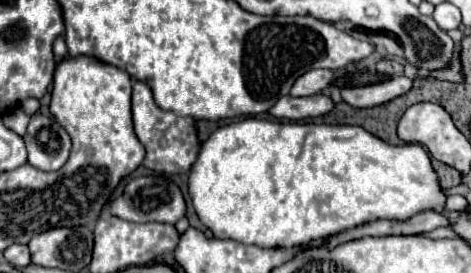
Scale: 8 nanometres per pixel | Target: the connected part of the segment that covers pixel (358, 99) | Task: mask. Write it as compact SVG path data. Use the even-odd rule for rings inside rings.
M399 76L399 78L389 78L377 84L343 88L341 98L355 108L373 108L409 92L409 88L411 88L411 78Z

